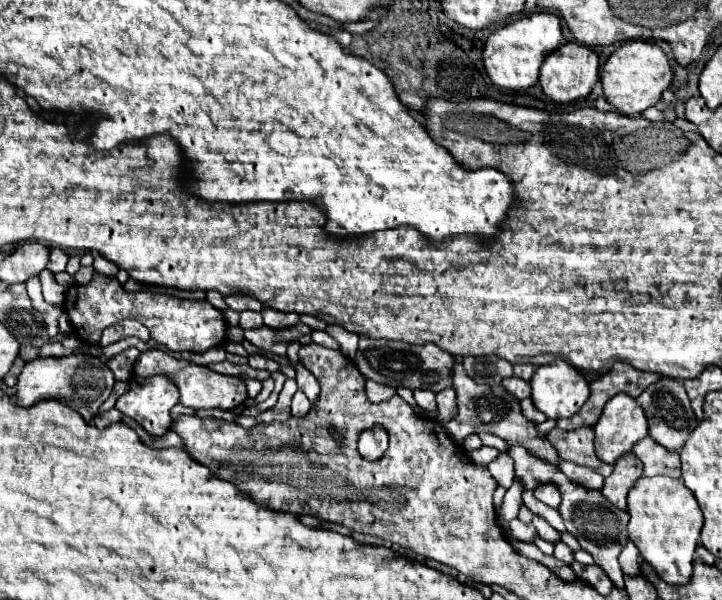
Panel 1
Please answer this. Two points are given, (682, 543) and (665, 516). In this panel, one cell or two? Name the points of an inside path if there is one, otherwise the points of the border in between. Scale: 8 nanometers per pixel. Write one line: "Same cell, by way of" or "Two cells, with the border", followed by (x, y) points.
Same cell, by way of (674, 528)

